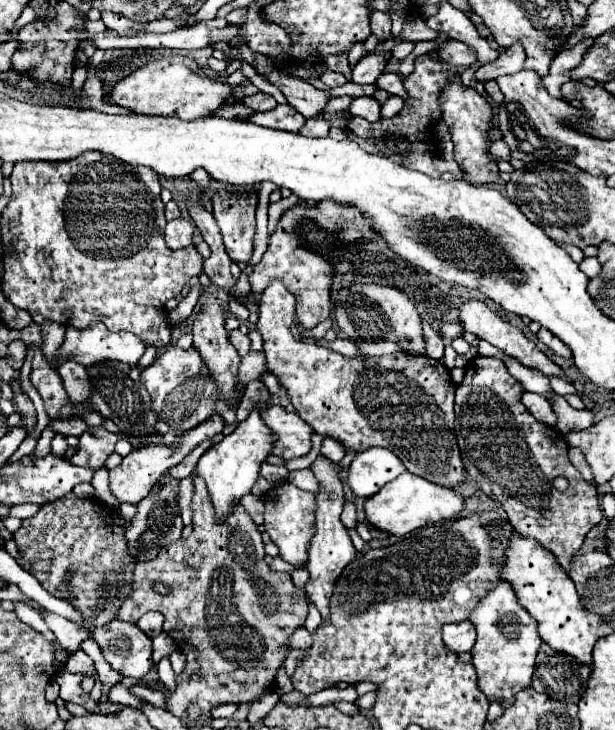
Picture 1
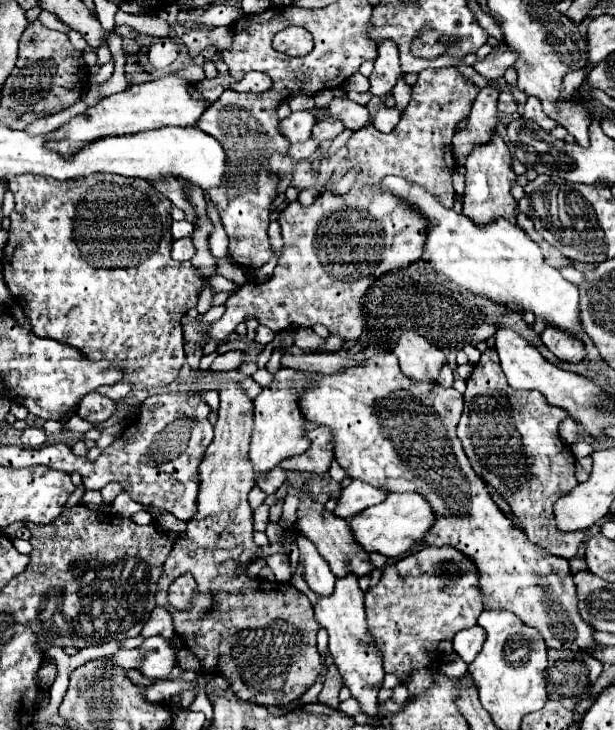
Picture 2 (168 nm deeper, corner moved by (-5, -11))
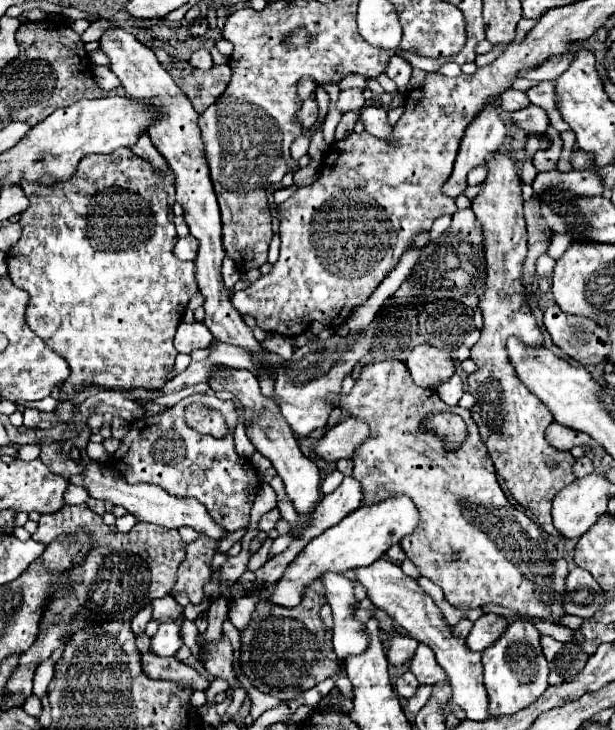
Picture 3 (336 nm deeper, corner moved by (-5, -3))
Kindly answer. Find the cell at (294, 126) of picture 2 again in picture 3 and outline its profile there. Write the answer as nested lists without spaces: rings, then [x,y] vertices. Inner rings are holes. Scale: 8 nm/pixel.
[[[313,97],[305,99],[301,111],[299,111],[299,121],[303,125],[303,129],[307,131],[315,121],[317,121],[317,115],[319,115],[319,107],[317,107],[317,101]]]

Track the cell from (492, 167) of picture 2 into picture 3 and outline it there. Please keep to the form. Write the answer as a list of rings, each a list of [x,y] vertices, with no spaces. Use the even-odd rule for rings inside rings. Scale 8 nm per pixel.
[[[495,153],[487,161],[487,171],[483,191],[471,205],[483,227],[487,257],[487,289],[479,303],[485,325],[481,329],[481,339],[471,349],[473,361],[479,369],[467,379],[469,393],[477,399],[471,415],[479,427],[481,439],[489,449],[495,471],[505,481],[513,499],[535,515],[535,523],[547,535],[559,535],[551,523],[551,499],[563,487],[575,481],[571,471],[575,459],[569,451],[559,451],[547,443],[545,429],[553,421],[553,415],[541,403],[541,399],[521,383],[505,347],[509,337],[517,337],[530,347],[541,347],[544,340],[531,307],[527,305],[525,287],[521,285],[527,255],[521,183],[511,153]],[[547,459],[555,459],[557,467],[549,469],[545,465]]]

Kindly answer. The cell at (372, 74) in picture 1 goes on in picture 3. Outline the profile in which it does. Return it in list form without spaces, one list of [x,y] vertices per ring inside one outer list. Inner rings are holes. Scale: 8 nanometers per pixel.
[[[395,55],[389,63],[387,63],[387,69],[385,69],[385,75],[389,79],[393,79],[397,83],[397,89],[399,93],[407,93],[409,91],[409,79],[411,79],[411,71],[413,67],[409,67],[409,63],[405,63],[405,59],[401,59],[399,55]]]

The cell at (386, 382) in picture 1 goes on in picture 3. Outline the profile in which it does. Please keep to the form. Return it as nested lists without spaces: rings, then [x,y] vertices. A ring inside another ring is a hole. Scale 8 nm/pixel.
[[[381,361],[363,367],[353,391],[341,399],[341,395],[333,397],[333,403],[341,409],[347,409],[351,417],[365,419],[371,427],[371,437],[355,451],[353,461],[353,479],[357,479],[363,487],[361,505],[375,505],[389,497],[407,495],[415,507],[419,509],[419,525],[415,531],[401,539],[401,547],[405,555],[415,563],[423,577],[429,577],[437,583],[445,599],[459,609],[475,609],[485,603],[497,603],[501,607],[509,607],[527,617],[541,617],[547,621],[559,619],[565,611],[561,605],[563,585],[567,579],[567,561],[555,559],[557,549],[541,531],[541,527],[529,519],[523,511],[515,509],[505,497],[497,477],[493,461],[487,453],[485,443],[481,441],[479,429],[471,419],[471,411],[463,407],[445,405],[433,389],[417,387],[401,361]],[[433,411],[451,411],[463,417],[469,427],[467,441],[453,453],[443,449],[443,443],[433,433],[423,433],[419,429],[421,419],[425,419]],[[453,553],[461,553],[459,561],[451,561]]]

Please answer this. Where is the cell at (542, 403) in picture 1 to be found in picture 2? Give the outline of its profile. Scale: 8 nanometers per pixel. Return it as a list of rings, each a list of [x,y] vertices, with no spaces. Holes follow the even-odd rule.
[[[567,417],[567,419],[559,425],[559,435],[563,437],[563,441],[565,441],[567,445],[571,445],[581,431],[583,431],[583,427],[581,427],[573,417]]]

